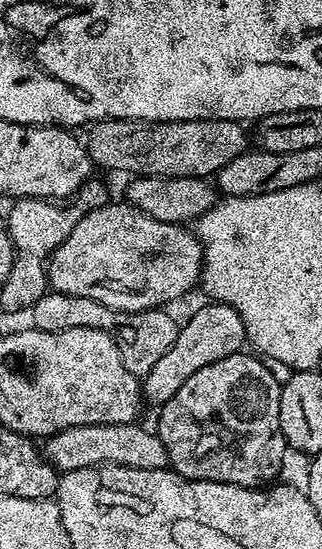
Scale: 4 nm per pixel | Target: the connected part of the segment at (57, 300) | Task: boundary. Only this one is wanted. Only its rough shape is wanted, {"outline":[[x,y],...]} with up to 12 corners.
{"outline":[[48,291],[29,310],[41,331],[96,329],[142,378],[173,347],[166,308],[117,311]]}

